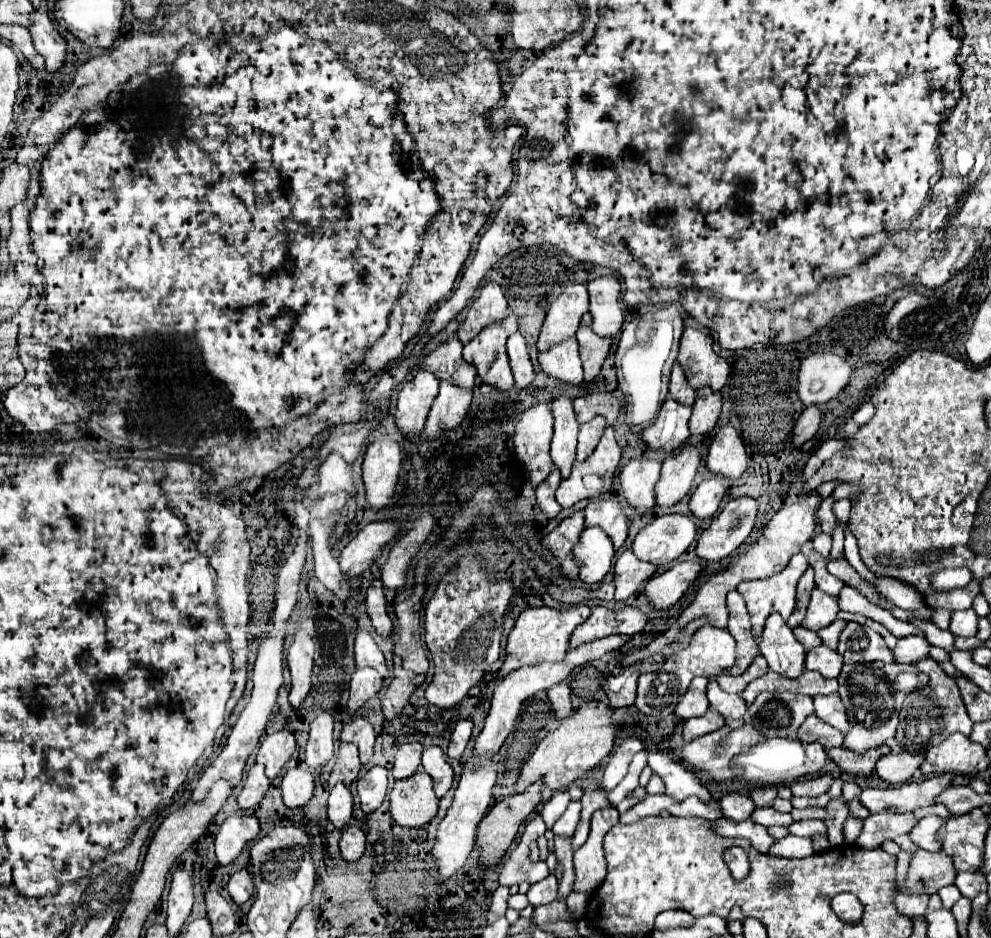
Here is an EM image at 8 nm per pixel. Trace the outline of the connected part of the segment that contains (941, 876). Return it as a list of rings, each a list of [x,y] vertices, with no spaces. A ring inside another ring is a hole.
[[[918,849],[910,863],[906,889],[902,891],[932,895],[938,889],[952,885],[954,875],[956,875],[956,869],[952,865],[950,855],[946,855],[944,851],[928,853],[924,849]]]

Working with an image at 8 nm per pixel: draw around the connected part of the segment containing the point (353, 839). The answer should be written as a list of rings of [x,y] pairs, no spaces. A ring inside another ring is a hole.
[[[358,827],[344,829],[342,839],[340,839],[342,859],[346,859],[346,861],[358,861],[364,855],[364,849],[366,849],[366,837],[364,837],[362,829],[358,829]]]

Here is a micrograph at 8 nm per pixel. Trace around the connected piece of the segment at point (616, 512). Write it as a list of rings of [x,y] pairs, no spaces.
[[[618,499],[590,501],[584,509],[584,527],[602,527],[618,551],[628,535],[628,519],[622,513],[622,503]]]

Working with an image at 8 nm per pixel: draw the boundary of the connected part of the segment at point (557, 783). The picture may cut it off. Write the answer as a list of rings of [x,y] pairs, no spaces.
[[[586,703],[568,719],[562,719],[560,727],[542,739],[518,775],[516,793],[522,793],[536,781],[542,781],[544,789],[566,789],[568,783],[596,767],[612,751],[614,735],[616,725],[612,725],[612,709],[606,703]]]

